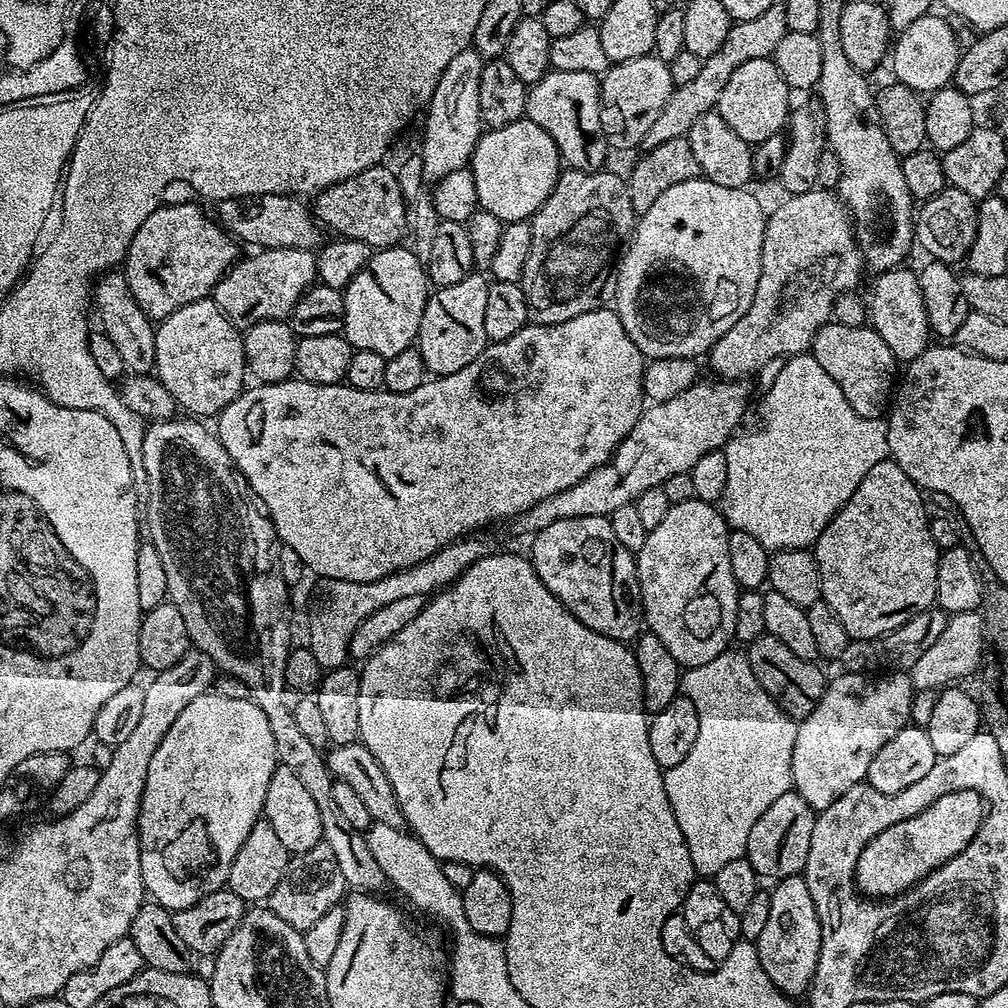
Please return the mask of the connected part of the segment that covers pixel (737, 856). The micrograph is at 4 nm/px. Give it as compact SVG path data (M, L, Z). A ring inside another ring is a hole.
M729 650L718 654L711 662L702 662L702 666L694 666L687 669L680 677L680 691L683 695L694 702L694 710L698 710L698 738L694 738L694 746L690 746L690 754L678 762L678 766L663 769L664 785L666 786L666 798L670 798L670 810L674 810L674 818L678 818L678 830L682 830L682 838L686 838L686 850L690 850L690 862L694 862L694 870L697 877L714 878L722 866L727 866L729 862L745 859L748 851L748 839L750 829L754 827L754 822L766 814L766 810L773 804L781 792L793 791L792 786L792 759L794 758L794 738L796 737L797 721L791 720L782 709L762 690L758 678L754 678L754 670L750 670L750 662L743 651L735 652Z

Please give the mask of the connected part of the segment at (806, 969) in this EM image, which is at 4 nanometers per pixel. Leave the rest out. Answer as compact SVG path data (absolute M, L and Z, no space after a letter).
M803 875L788 876L770 892L770 919L762 934L754 941L762 970L766 970L770 982L787 996L800 998L808 991L818 966L818 954L822 946L822 930L818 922L818 910L810 890L806 890Z

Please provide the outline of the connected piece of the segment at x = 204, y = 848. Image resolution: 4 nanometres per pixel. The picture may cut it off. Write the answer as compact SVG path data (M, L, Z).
M209 690L178 714L174 726L166 730L166 738L154 750L154 758L150 758L136 823L144 891L155 903L174 913L227 885L230 862L246 842L246 834L261 819L266 790L277 766L270 721L251 698L222 698Z

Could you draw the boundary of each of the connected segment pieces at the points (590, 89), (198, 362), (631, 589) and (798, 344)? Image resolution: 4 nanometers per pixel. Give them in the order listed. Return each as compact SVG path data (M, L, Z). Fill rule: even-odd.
M549 70L538 83L528 88L525 110L527 119L542 126L542 130L554 138L561 161L568 168L598 172L605 167L604 159L610 155L610 149L602 130L600 81L597 76L574 70Z
M196 314L196 330L162 330L155 327L157 381L172 394L177 405L196 418L215 417L243 391L246 360L243 335L225 315Z
M579 516L550 522L546 530L531 537L530 559L538 578L582 622L606 638L635 641L642 631L644 607L640 601L640 583L636 557L618 542L614 526L607 516Z
M819 186L806 194L789 195L776 209L771 209L764 226L762 270L754 302L722 338L712 347L710 359L717 377L722 380L744 380L747 372L756 372L775 356L787 358L807 353L818 330L832 320L832 307L841 294L851 293L860 284L862 253L856 243L851 215L835 191Z

